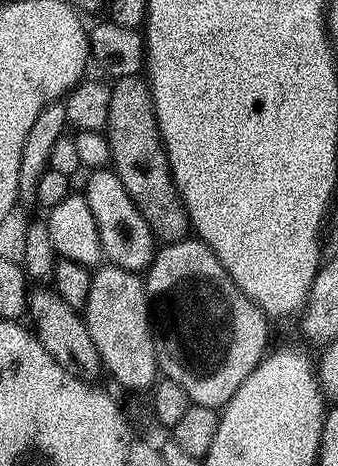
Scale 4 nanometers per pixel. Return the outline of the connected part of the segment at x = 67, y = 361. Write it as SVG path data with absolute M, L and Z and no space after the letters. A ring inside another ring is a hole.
M37 287L34 293L32 290L27 297L27 313L37 320L35 332L39 343L43 343L47 355L51 355L63 371L71 371L71 375L90 383L96 382L97 376L102 376L101 356L99 351L95 351L95 343L91 343L84 316L70 307L56 291L49 287Z

